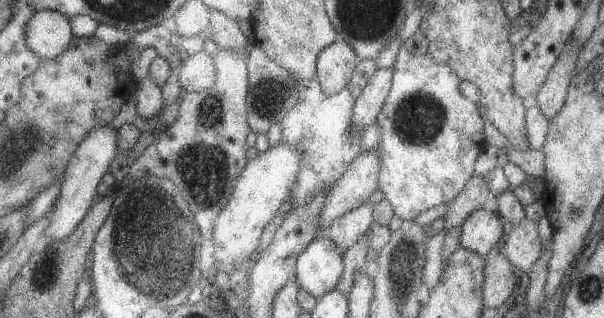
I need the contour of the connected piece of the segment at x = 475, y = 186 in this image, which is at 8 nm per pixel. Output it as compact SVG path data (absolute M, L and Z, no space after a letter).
M471 177L465 183L465 187L459 191L459 195L451 201L451 205L445 213L445 229L425 241L423 283L429 287L429 291L431 291L431 287L435 287L435 283L443 271L443 265L445 265L445 261L441 259L441 247L443 247L445 231L451 227L459 227L465 221L465 217L469 217L477 209L483 209L487 199L489 199L489 195L487 195L483 179Z

